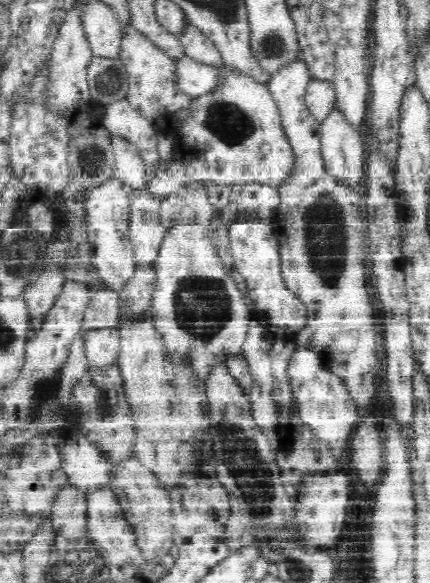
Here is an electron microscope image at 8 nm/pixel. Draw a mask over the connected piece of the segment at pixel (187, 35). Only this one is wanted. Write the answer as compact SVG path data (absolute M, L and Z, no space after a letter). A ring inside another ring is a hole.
M187 25L187 28L179 35L179 40L182 41L188 58L202 64L225 67L225 62L215 44L196 26Z

